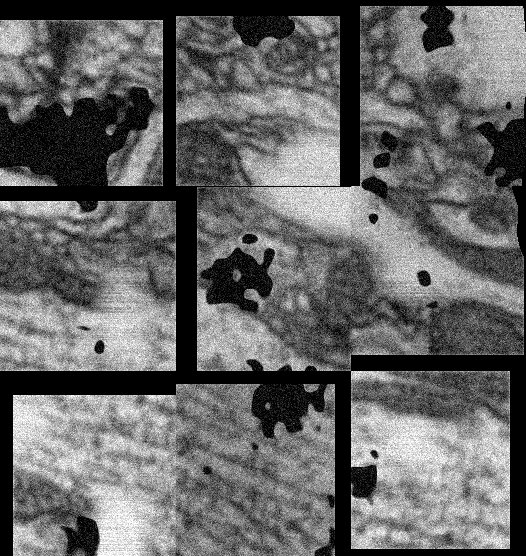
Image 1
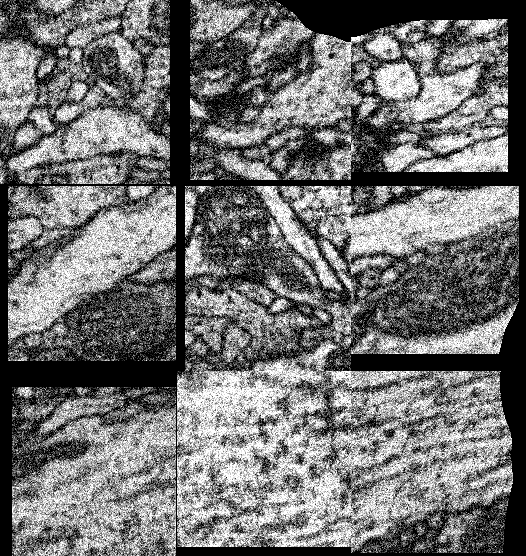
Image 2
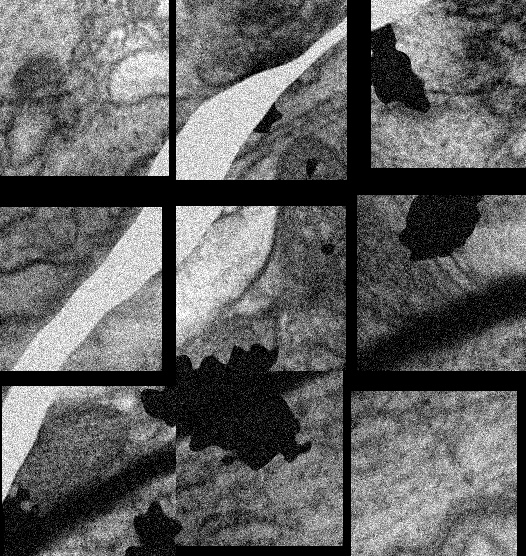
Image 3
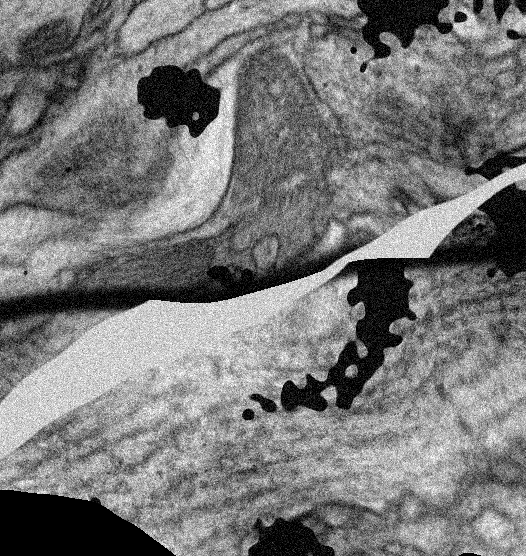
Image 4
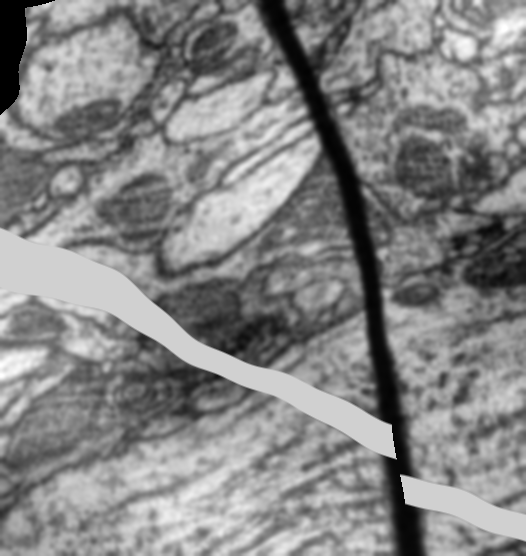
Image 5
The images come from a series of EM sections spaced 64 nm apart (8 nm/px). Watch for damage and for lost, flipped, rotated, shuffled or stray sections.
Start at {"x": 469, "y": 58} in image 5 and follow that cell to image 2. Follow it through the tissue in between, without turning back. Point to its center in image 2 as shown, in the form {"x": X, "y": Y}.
{"x": 396, "y": 79}

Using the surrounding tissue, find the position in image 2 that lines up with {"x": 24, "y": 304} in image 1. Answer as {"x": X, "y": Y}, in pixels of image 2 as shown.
{"x": 394, "y": 349}

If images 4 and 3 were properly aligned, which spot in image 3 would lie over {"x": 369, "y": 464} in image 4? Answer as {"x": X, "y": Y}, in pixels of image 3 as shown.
{"x": 359, "y": 537}

